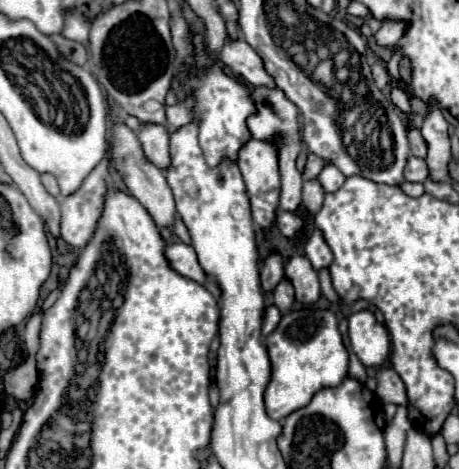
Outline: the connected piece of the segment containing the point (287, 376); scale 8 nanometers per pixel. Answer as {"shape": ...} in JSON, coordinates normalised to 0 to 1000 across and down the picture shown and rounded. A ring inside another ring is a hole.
{"shape":[[[660,657],[643,665],[625,665],[608,695],[577,721],[577,738],[586,751],[590,768],[590,806],[577,827],[577,870],[586,891],[595,896],[617,896],[634,878],[669,866],[682,849],[686,836],[712,823],[739,823],[747,806],[756,802],[760,785],[760,755],[747,738],[743,712],[739,712],[739,691],[734,678],[721,661],[691,661],[691,657]]]}

